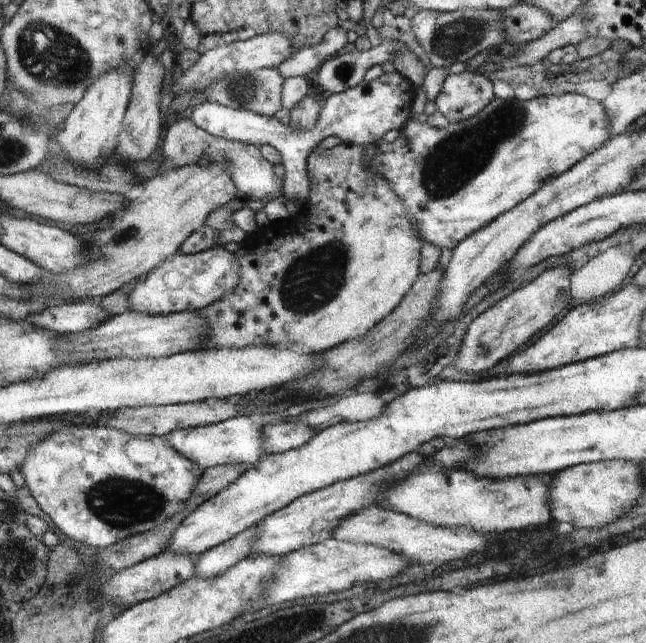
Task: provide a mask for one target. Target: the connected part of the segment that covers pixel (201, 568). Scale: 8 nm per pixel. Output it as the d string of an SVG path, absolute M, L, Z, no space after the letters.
M247 528L242 534L235 536L219 547L208 551L204 556L196 558L196 577L212 578L229 571L246 558L253 548L255 541L255 528Z

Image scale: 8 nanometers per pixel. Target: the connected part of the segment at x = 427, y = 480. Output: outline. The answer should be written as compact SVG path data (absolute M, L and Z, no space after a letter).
M421 465L421 468L406 480L387 489L376 506L393 508L416 517L418 520L443 527L470 527L481 533L506 533L522 531L530 526L548 524L554 518L549 507L549 483L551 475L528 475L489 479L479 477L474 471L436 468L436 465Z

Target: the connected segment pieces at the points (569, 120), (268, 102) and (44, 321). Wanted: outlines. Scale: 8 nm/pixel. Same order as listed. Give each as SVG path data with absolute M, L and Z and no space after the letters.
M578 90L560 96L540 95L530 100L524 100L524 102L522 100L506 100L504 102L504 100L496 98L479 115L468 118L468 120L462 120L462 122L456 122L456 124L449 122L444 128L434 128L432 125L422 124L414 118L409 119L394 142L376 146L374 160L370 162L370 174L374 174L376 178L386 180L386 184L394 190L394 194L398 196L402 206L406 208L408 218L412 220L412 226L414 226L416 234L420 236L420 240L423 240L424 243L432 244L432 246L436 246L440 250L443 248L454 249L468 236L487 227L488 224L503 215L504 212L511 211L519 203L523 203L524 200L540 191L540 188L547 184L548 180L553 179L554 176L563 175L564 172L571 171L577 163L580 163L580 160L592 155L592 152L607 143L610 140L608 134L610 134L608 132L608 120L606 120L602 104L581 95Z
M260 68L260 70L252 70L248 74L244 74L244 72L232 74L232 76L220 80L220 82L216 82L214 86L210 86L206 94L211 102L218 102L231 108L256 112L256 114L262 114L263 116L275 117L283 109L281 106L283 83L284 79L277 68Z
M100 301L72 302L72 304L50 306L48 310L31 316L30 321L40 328L58 332L58 334L80 334L90 328L98 328L113 316L102 306Z

